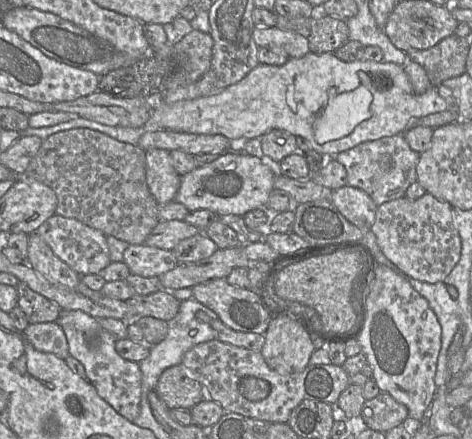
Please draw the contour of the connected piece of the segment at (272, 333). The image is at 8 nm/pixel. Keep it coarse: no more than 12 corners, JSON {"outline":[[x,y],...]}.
{"outline":[[271,317],[261,349],[281,375],[303,371],[315,351],[293,318]]}

